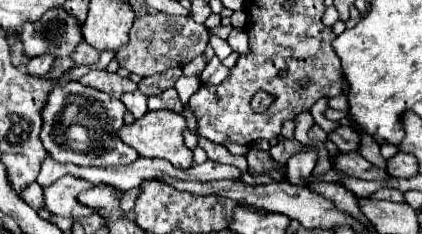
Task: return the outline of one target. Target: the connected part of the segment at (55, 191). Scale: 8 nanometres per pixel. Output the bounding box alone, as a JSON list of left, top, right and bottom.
[44,176,94,218]

